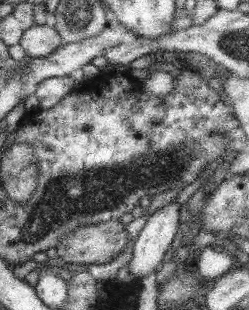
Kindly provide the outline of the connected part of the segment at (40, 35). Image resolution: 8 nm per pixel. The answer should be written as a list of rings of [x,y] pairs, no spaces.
[[[33,24],[23,31],[18,44],[23,48],[24,55],[42,58],[49,52],[55,51],[55,48],[63,44],[63,41],[53,27]]]

